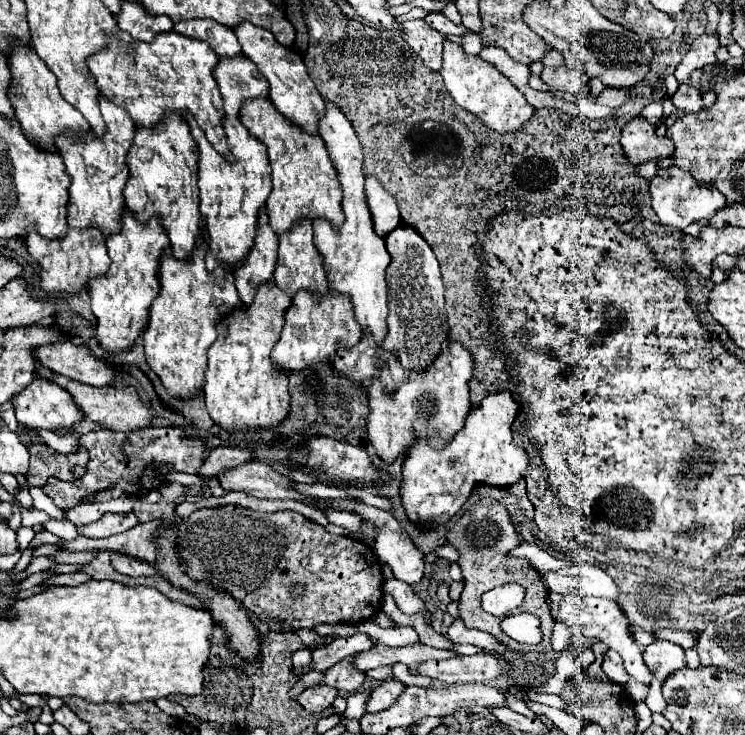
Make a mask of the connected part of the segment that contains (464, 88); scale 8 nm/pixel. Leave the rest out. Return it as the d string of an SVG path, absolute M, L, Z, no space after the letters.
M445 41L443 45L443 65L441 65L443 83L451 95L451 99L481 119L489 129L505 135L519 131L535 113L535 109L527 103L527 99L509 83L505 75L501 75L491 63L485 63L479 55L467 55L461 45Z

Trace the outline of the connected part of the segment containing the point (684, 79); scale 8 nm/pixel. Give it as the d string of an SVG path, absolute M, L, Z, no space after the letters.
M701 35L693 41L691 49L687 51L687 55L683 57L681 65L677 65L675 71L675 79L681 85L691 85L691 73L703 69L705 65L713 65L717 63L715 59L715 51L717 51L719 43L715 35Z

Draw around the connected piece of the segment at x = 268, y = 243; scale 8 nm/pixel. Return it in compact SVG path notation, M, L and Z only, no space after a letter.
M263 209L259 217L259 237L255 241L255 249L251 249L251 257L247 257L247 265L235 271L235 287L239 291L243 305L253 303L259 285L273 281L273 273L277 265L277 247L279 247L279 239L275 237L275 233L271 233L271 229L267 229L267 213Z

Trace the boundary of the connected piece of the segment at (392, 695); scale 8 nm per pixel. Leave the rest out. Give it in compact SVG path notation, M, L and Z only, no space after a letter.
M399 681L381 683L377 689L371 691L371 695L367 699L367 705L365 705L365 711L367 713L379 713L383 709L389 709L397 701L401 691L403 691L403 685Z

